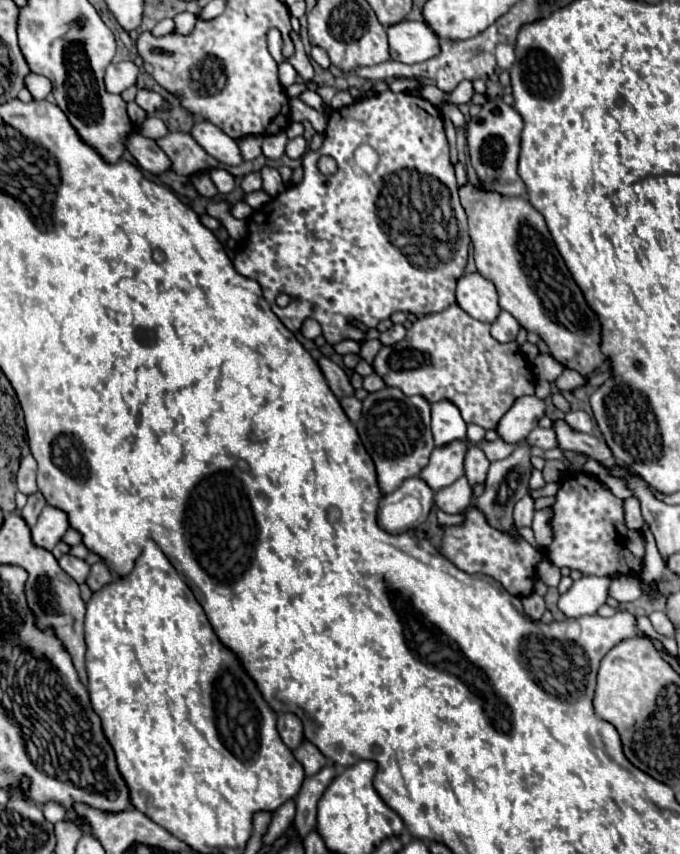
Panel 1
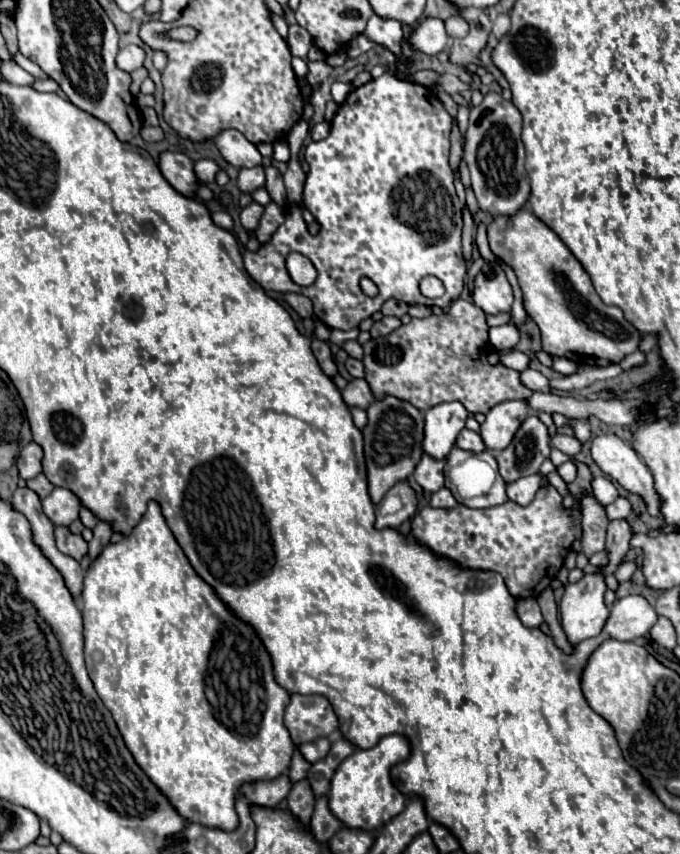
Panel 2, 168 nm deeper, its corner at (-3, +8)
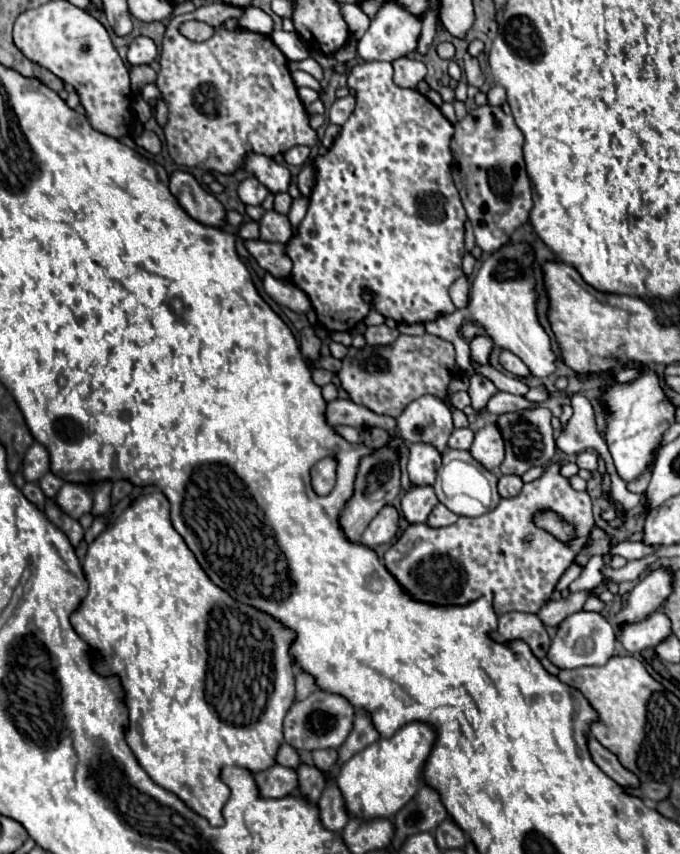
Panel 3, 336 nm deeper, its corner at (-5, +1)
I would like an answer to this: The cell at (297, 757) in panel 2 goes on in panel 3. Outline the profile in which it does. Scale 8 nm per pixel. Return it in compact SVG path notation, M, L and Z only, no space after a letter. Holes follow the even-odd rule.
M283 744L283 746L279 748L279 752L277 752L277 762L279 762L281 766L287 766L287 768L297 770L299 764L301 764L301 758L299 758L299 754L297 754L295 748L291 748L289 744Z

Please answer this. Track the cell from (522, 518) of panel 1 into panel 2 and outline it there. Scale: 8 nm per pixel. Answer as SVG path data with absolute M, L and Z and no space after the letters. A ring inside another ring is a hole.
M539 473L511 481L511 483L507 483L507 497L519 505L529 505L533 501L537 489L541 487L541 481L543 481L543 477Z

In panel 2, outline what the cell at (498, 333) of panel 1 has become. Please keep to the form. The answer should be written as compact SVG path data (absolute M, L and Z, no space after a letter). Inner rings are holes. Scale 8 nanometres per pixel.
M507 323L507 325L501 325L501 327L493 327L489 331L489 341L497 349L511 351L519 343L519 329L513 323Z

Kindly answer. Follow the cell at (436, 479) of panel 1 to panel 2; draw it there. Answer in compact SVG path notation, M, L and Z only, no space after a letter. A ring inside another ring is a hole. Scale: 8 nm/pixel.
M423 455L413 471L413 477L421 485L421 489L431 495L443 487L443 481L445 481L443 467L445 467L445 461L435 461L429 455Z

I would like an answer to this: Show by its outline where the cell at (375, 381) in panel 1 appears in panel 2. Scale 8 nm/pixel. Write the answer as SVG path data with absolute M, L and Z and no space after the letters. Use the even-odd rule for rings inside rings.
M353 379L343 391L341 397L345 401L347 407L359 407L359 409L367 409L369 401L375 401L375 397L371 395L369 385L365 383L365 379Z

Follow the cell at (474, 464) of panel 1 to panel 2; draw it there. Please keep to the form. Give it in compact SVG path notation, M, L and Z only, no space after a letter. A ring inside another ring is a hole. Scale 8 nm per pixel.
M461 429L461 433L457 435L457 447L467 449L467 451L475 451L475 453L485 451L481 435L475 431L469 431L469 429Z

